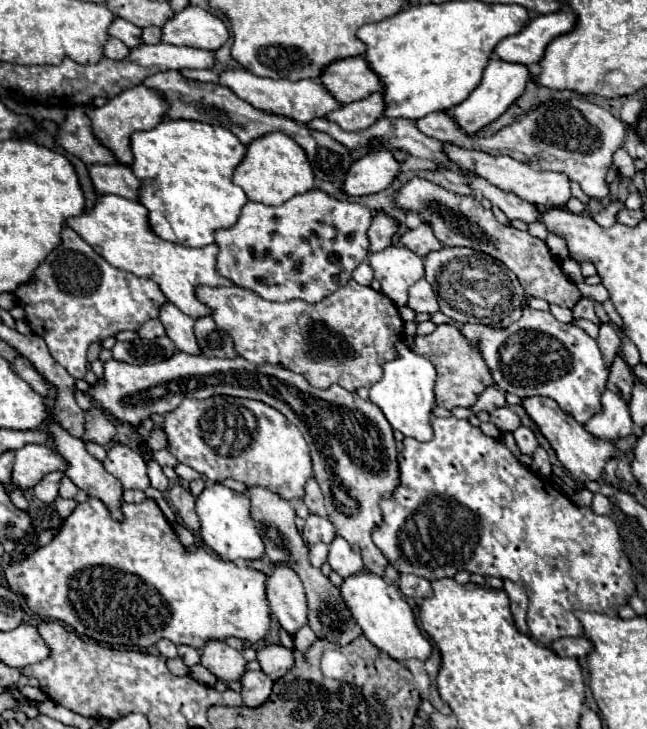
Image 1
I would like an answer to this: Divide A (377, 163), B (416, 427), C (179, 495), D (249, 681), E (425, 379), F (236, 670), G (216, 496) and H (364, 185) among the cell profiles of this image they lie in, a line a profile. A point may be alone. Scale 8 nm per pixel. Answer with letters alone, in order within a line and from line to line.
A H
B E
C
D
F
G

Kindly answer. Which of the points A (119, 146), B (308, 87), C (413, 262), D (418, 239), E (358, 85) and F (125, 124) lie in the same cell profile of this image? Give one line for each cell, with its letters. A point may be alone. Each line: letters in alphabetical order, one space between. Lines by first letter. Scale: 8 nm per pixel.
A F
B
C
D
E

